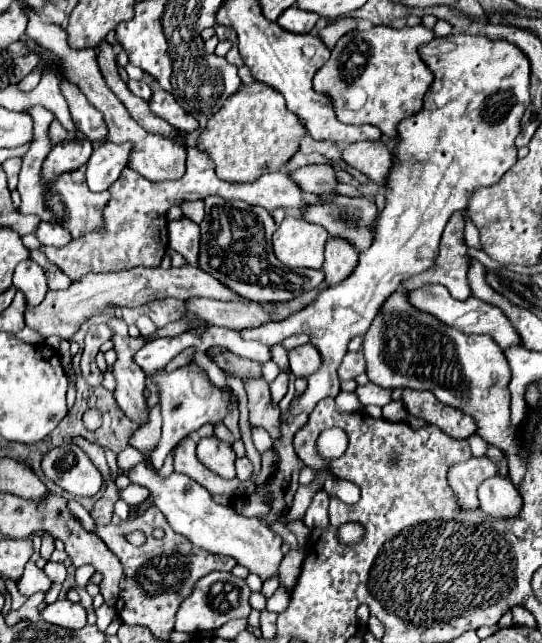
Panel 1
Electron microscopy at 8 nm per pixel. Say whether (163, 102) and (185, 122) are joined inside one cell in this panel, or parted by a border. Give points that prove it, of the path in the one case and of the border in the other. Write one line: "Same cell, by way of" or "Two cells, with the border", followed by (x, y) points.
Same cell, by way of (170, 117)

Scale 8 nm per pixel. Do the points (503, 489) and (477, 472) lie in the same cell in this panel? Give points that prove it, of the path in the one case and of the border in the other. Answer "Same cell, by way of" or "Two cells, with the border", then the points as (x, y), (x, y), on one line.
Two cells, with the border (479, 508), (479, 501), (477, 496), (478, 487), (486, 479), (490, 479), (490, 477), (494, 477), (494, 475), (497, 474)

